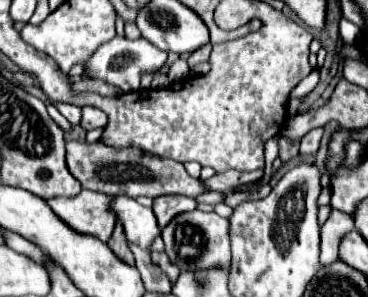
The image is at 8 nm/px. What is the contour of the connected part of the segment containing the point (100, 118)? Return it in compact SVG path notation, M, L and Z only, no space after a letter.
M85 106L81 110L81 126L85 130L93 130L93 128L103 128L107 124L107 116L101 110L95 110L91 106Z

